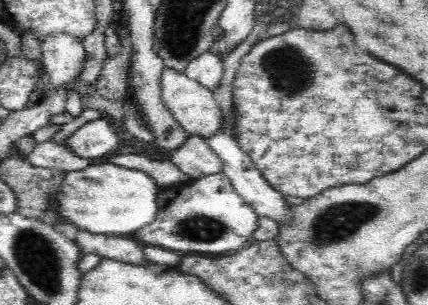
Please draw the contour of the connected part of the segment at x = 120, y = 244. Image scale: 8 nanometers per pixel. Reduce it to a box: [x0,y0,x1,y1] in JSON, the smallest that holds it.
[75,228,148,264]

